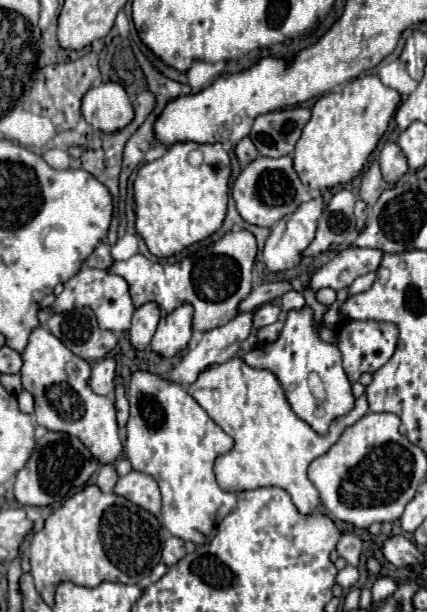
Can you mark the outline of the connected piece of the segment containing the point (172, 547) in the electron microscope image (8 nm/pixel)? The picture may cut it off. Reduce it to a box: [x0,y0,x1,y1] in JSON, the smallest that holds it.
[162,538,186,566]

